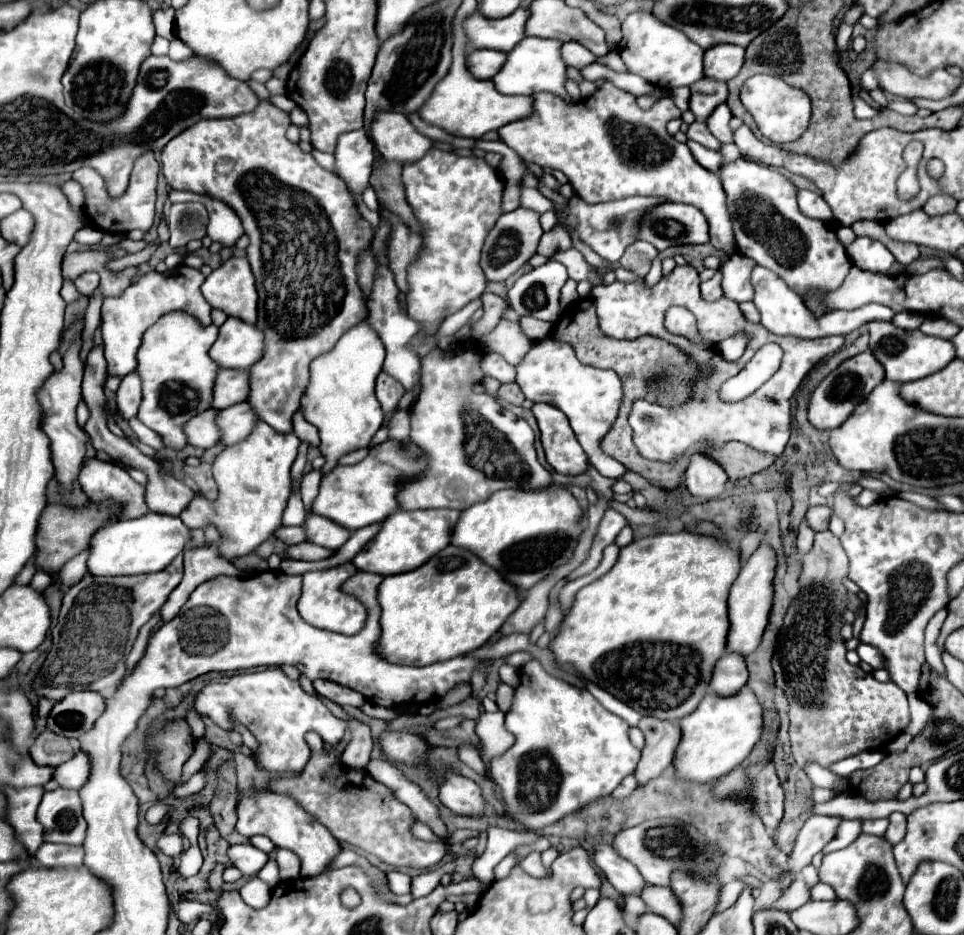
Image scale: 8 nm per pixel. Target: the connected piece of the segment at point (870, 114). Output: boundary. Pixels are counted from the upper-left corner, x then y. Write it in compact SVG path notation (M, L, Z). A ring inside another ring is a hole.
M852 84L852 98L854 98L854 114L858 116L859 119L874 118L874 116L879 113L878 110L870 108L866 102L862 102L862 100L858 98L858 94L854 92L854 84Z

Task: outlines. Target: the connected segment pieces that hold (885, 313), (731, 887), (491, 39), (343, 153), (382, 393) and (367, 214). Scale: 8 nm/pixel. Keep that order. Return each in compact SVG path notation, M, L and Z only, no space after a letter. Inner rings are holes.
M756 266L752 270L752 286L754 286L754 304L760 312L760 324L766 326L770 332L780 334L780 336L798 336L798 338L818 338L818 336L830 336L830 334L850 334L852 330L860 328L862 324L868 324L872 320L892 320L894 312L890 312L890 308L880 306L880 304L866 304L854 312L846 312L846 310L834 310L826 316L822 316L820 320L816 320L810 310L806 310L802 298L792 292L784 280L780 280L774 272Z
M732 880L732 882L724 884L722 892L720 892L720 904L718 904L716 912L724 912L728 906L732 906L738 900L738 896L742 894L744 888L746 888L746 882L742 882L742 880Z
M518 8L514 14L500 20L488 20L480 14L472 14L464 22L464 30L466 30L468 42L474 48L510 52L518 42L526 38L524 26L528 18L530 18L530 10L526 8Z
M366 130L346 132L338 138L336 146L336 170L338 176L346 182L350 194L362 194L370 186L370 170L374 160L374 144L368 138Z
M384 372L378 376L376 398L378 398L378 402L382 404L382 410L384 410L386 414L390 414L392 410L396 410L396 406L398 406L398 402L400 402L400 398L402 398L404 392L406 392L406 390L404 390L404 386L402 386L398 380L390 378L390 376L384 374Z
M357 197L356 202L358 204L358 210L362 217L366 219L373 227L374 233L378 230L378 226L380 223L380 214L376 212L372 212L362 201L362 197Z

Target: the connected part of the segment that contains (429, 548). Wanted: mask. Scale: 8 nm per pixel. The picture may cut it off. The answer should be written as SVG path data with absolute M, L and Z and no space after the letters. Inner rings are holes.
M398 510L382 522L380 532L354 556L352 562L362 572L382 576L416 570L450 544L450 534L458 518L458 510Z

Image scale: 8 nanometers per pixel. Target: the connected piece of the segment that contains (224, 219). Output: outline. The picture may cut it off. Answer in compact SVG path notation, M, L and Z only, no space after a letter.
M172 190L168 200L174 202L200 202L206 206L208 214L210 214L210 222L208 222L208 238L212 242L220 242L224 248L232 248L238 238L244 234L242 230L242 222L238 218L238 214L226 206L224 202L218 202L210 196L200 196L194 192L176 192Z

